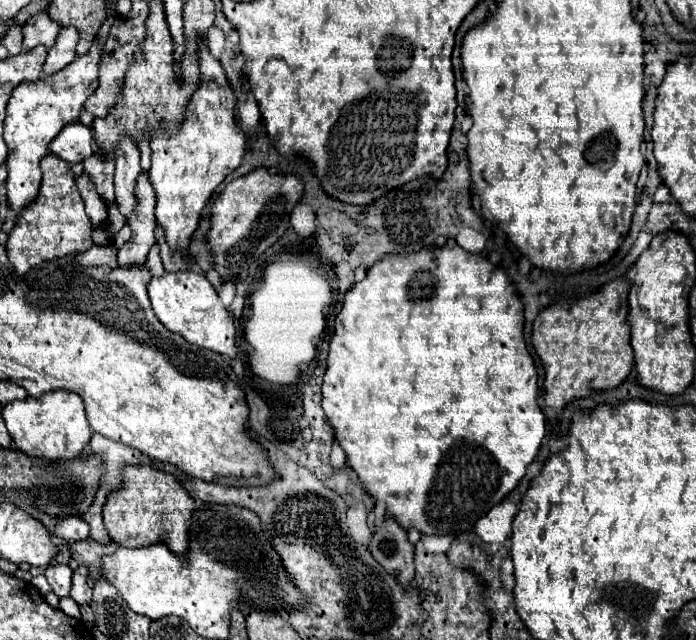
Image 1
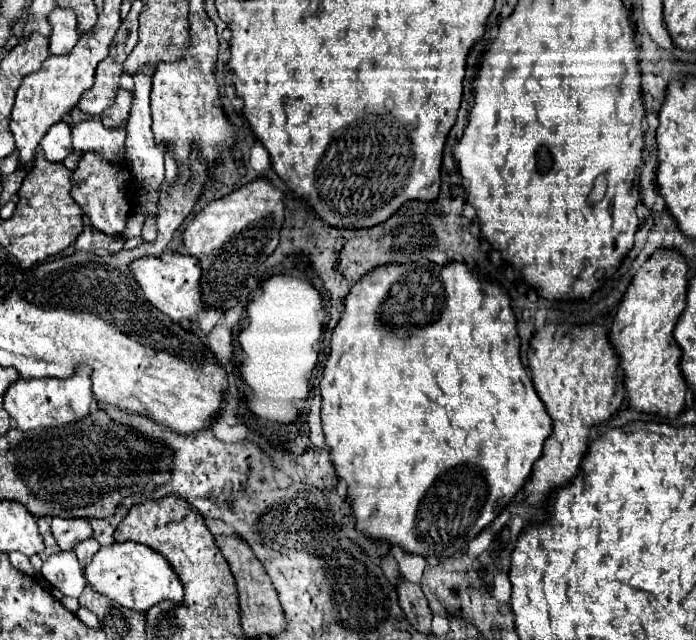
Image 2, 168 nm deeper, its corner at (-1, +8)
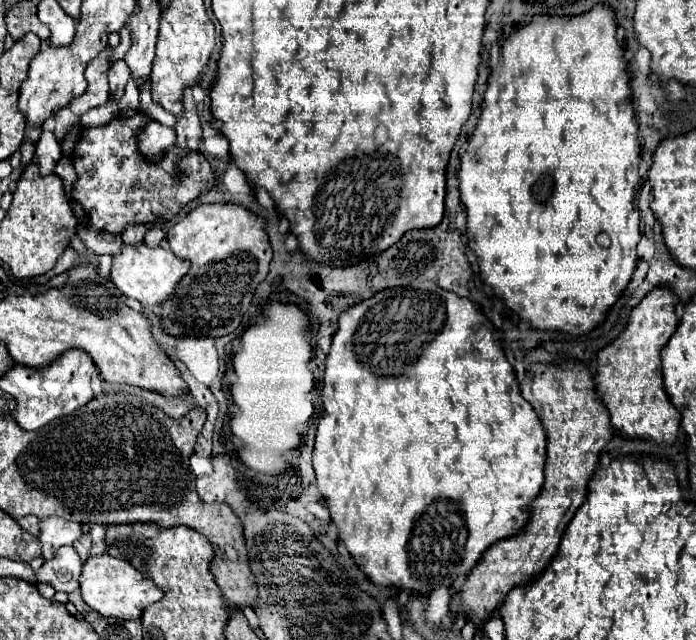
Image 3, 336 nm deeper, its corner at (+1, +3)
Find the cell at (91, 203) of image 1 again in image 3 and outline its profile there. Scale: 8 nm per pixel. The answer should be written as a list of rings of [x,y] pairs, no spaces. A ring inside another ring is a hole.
[[[137,113],[135,117],[125,117],[125,119],[117,117],[107,127],[103,125],[103,127],[95,127],[95,129],[85,129],[83,141],[79,141],[79,145],[75,147],[73,165],[77,171],[77,181],[73,183],[71,197],[73,197],[73,201],[77,201],[87,211],[91,227],[97,231],[117,235],[117,233],[123,233],[131,225],[151,223],[155,219],[169,221],[189,201],[197,199],[203,191],[207,191],[213,185],[211,167],[201,153],[187,153],[183,149],[179,149],[179,153],[173,153],[173,147],[171,147],[167,151],[167,157],[163,159],[163,165],[143,163],[143,157],[139,157],[139,153],[135,149],[135,133],[139,131],[139,125],[143,125],[143,121],[149,121],[149,117],[143,113]]]

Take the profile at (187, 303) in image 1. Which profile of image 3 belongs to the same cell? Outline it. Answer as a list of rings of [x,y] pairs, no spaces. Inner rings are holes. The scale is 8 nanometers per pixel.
[[[123,245],[121,255],[113,257],[113,267],[111,267],[111,281],[131,299],[143,303],[143,305],[161,305],[169,297],[173,297],[177,283],[185,277],[189,271],[191,263],[185,259],[175,257],[171,251],[157,247],[151,249],[147,245],[141,247],[131,247]]]

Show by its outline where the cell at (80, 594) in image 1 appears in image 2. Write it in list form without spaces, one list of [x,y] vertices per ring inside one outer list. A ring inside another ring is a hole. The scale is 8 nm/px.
[[[89,538],[89,540],[83,540],[81,544],[77,544],[75,554],[77,554],[79,564],[81,564],[81,566],[87,566],[97,550],[99,550],[99,542],[97,542],[95,538]]]

